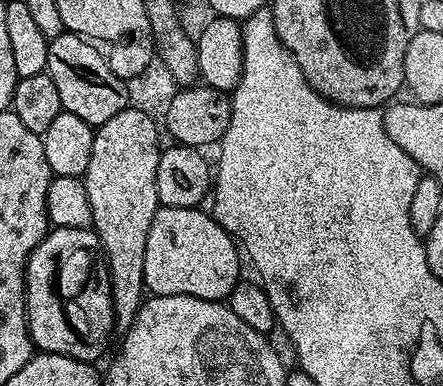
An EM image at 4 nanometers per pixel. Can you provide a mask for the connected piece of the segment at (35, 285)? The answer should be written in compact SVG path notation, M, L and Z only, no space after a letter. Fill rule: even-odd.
M53 227L45 240L29 255L29 263L25 266L25 316L29 318L29 336L33 339L34 348L38 352L50 355L66 355L84 363L96 364L97 358L105 351L109 343L109 334L114 334L115 320L113 317L113 290L109 280L109 265L101 250L101 238L89 227Z

